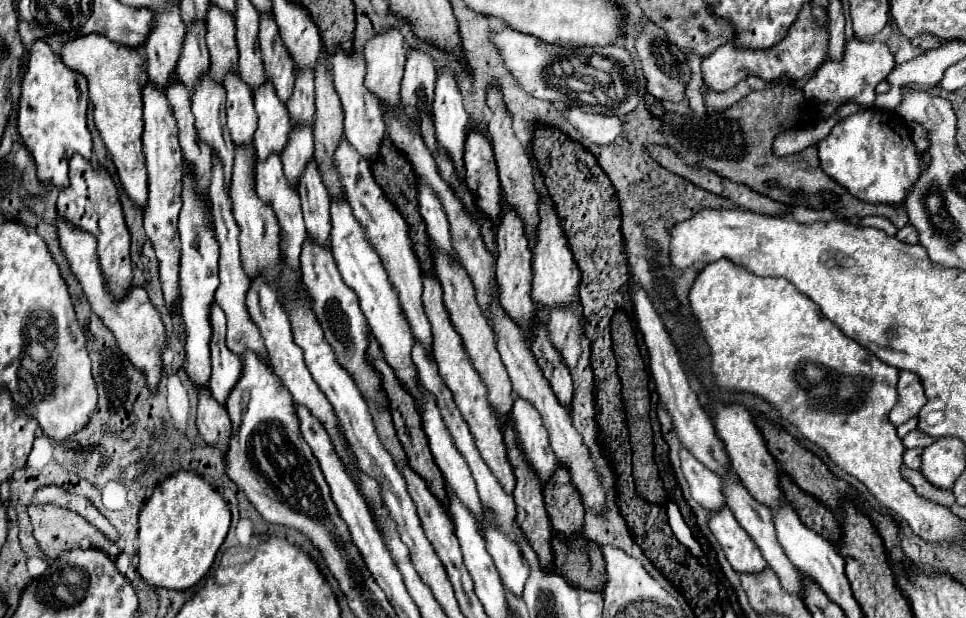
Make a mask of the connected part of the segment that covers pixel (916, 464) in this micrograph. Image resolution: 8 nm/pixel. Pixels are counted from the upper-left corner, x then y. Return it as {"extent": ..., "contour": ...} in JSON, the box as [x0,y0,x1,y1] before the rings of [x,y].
{"extent":[902,448,922,470],"contour":[[[910,448],[910,450],[904,450],[902,460],[908,468],[918,470],[920,468],[920,456],[922,456],[922,448]]]}

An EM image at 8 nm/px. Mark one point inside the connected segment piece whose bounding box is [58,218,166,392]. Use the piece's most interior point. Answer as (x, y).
(136, 324)

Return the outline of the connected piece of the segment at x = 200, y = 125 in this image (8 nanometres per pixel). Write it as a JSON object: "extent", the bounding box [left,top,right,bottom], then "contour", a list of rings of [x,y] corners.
{"extent":[192,76,234,186],"contour":[[[204,76],[192,96],[192,114],[196,118],[196,130],[214,154],[220,158],[224,168],[224,186],[232,186],[232,164],[234,164],[234,142],[226,128],[226,92],[210,76]]]}

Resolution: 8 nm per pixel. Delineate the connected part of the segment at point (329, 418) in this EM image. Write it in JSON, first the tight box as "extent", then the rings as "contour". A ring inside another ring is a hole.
{"extent":[248,280,352,472],"contour":[[[256,280],[256,284],[250,282],[250,290],[248,290],[248,312],[252,316],[252,322],[260,328],[260,334],[262,334],[264,344],[268,348],[272,372],[282,380],[284,388],[292,394],[292,400],[296,404],[300,404],[300,406],[306,406],[312,412],[312,416],[316,416],[324,424],[324,428],[328,430],[328,434],[332,438],[332,444],[334,444],[338,456],[346,464],[346,470],[352,472],[352,468],[350,468],[350,458],[352,456],[350,456],[350,450],[348,450],[348,442],[344,440],[344,436],[340,432],[340,424],[338,424],[338,418],[334,414],[334,408],[328,402],[328,398],[324,396],[324,392],[316,386],[316,382],[312,380],[308,368],[304,364],[302,348],[292,338],[292,328],[290,328],[288,314],[284,312],[284,308],[280,308],[280,304],[276,304],[276,296],[272,296],[272,288],[264,288],[264,284],[260,284],[260,280]]]}

